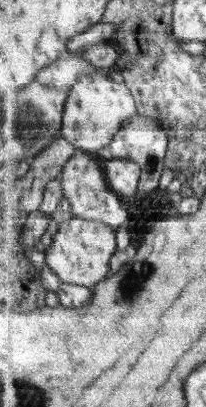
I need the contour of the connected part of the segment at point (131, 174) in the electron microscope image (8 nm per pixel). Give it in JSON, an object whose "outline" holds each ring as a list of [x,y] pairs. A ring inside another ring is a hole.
{"outline":[[[120,158],[105,160],[104,172],[109,186],[115,192],[134,195],[138,191],[142,177],[140,163]]]}

